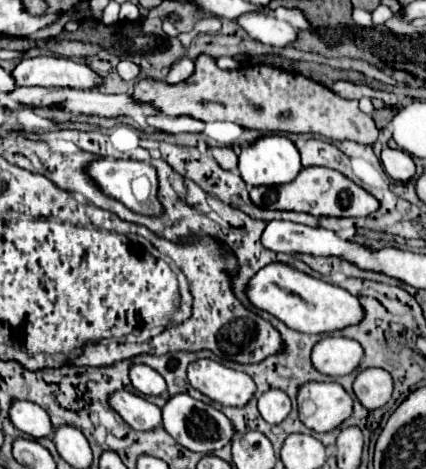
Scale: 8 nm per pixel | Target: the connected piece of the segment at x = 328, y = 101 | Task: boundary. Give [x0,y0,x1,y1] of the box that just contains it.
[132,55,378,145]

